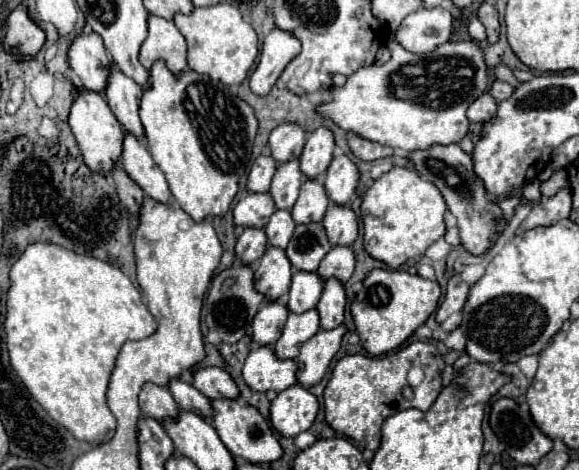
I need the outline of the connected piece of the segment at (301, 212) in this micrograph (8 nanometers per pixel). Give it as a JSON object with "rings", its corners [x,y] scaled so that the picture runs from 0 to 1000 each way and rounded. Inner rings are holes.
{"rings":[[[528,383],[518,400],[518,417],[504,443],[504,464],[511,477],[556,472],[566,443],[566,417],[549,383]]]}

